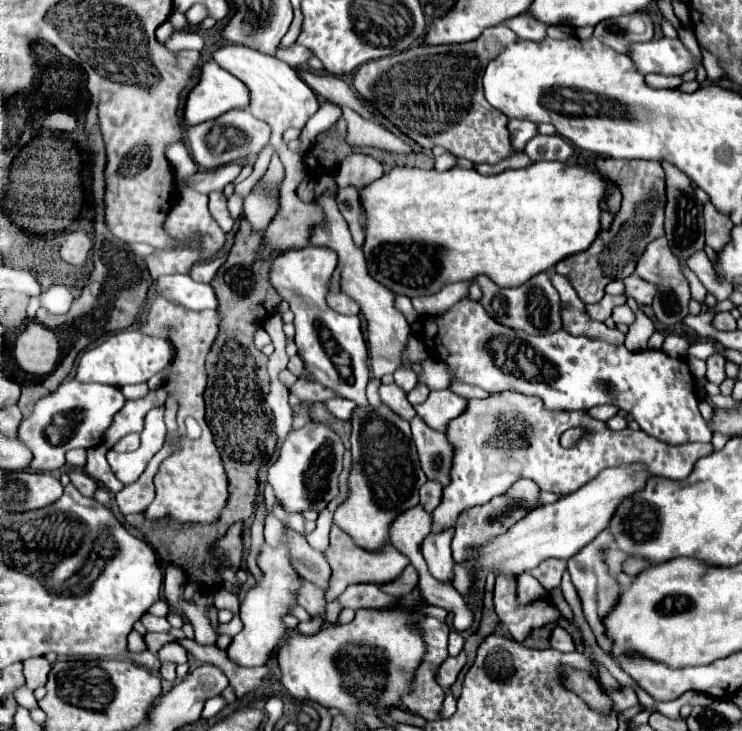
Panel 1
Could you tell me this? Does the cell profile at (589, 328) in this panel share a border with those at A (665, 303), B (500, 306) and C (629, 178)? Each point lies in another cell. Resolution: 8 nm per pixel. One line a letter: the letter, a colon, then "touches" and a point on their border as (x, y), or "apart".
A: apart
B: touches (559, 298)
C: touches (572, 285)

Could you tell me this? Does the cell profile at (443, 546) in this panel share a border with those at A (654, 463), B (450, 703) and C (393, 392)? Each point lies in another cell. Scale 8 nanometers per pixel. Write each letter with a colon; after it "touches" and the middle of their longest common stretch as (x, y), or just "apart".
A: touches (442, 531)
B: apart
C: apart

